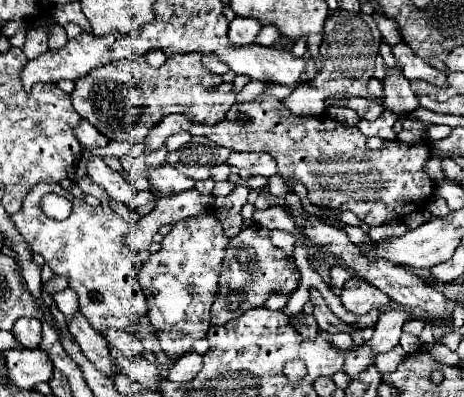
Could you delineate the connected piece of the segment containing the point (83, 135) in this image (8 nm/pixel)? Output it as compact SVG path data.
M82 119L80 125L74 127L74 135L86 147L100 147L100 145L106 145L108 143L108 139L102 133L98 133L86 119Z

